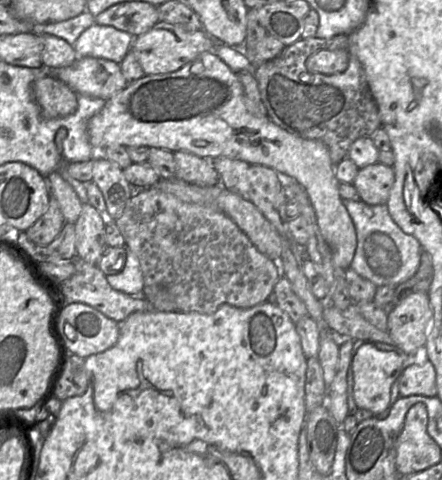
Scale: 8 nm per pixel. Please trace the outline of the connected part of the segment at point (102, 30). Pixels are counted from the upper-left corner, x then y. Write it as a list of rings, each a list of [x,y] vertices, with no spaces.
[[[95,22],[81,33],[73,47],[78,57],[108,59],[120,65],[134,40],[127,32]]]

